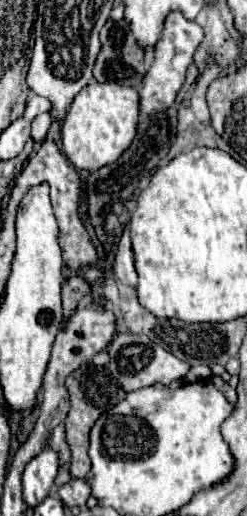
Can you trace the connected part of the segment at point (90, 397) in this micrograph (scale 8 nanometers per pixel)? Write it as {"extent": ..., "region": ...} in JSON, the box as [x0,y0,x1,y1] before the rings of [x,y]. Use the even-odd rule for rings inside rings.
{"extent":[64,364,126,478],"region":[[[84,364],[78,370],[74,370],[68,378],[66,378],[66,390],[70,394],[70,412],[64,420],[66,424],[66,440],[68,446],[72,450],[72,466],[70,472],[74,478],[86,478],[90,472],[90,458],[88,458],[88,434],[92,424],[98,420],[98,416],[106,410],[110,410],[110,406],[116,406],[126,392],[122,390],[122,386],[118,386],[118,382],[114,382],[114,378],[110,378],[110,372],[106,372],[104,366],[94,366],[94,364]]]}

